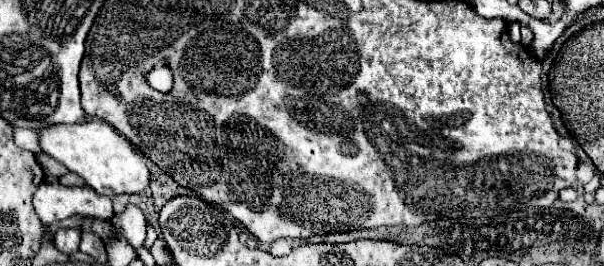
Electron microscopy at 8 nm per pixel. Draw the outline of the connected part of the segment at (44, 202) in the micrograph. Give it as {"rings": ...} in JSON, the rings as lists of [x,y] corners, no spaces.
{"rings":[[[57,177],[43,179],[33,195],[33,207],[41,223],[57,223],[73,215],[103,220],[114,215],[112,199],[97,197],[91,187],[65,187]]]}

